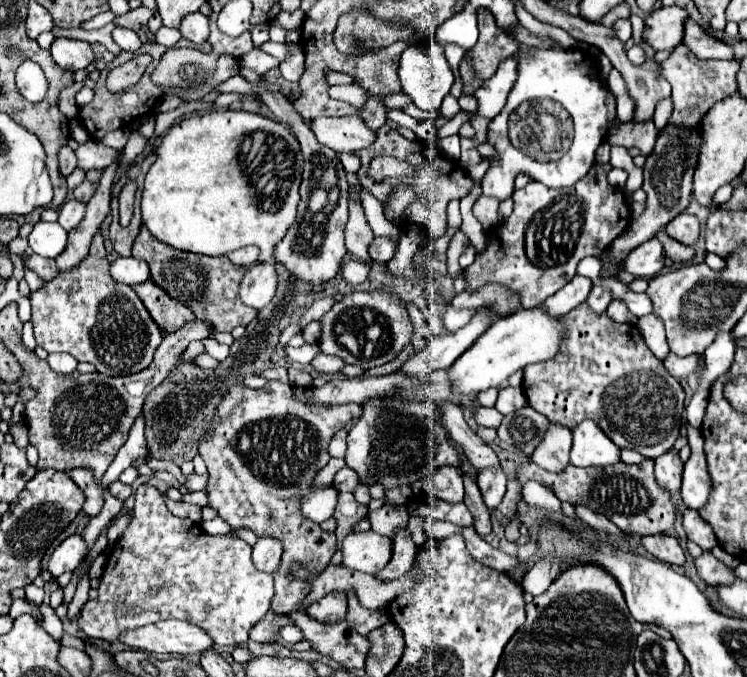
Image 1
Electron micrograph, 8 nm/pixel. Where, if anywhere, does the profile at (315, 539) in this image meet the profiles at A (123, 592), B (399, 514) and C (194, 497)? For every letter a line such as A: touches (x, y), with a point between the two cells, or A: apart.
A: touches (273, 591)
B: apart
C: touches (207, 496)

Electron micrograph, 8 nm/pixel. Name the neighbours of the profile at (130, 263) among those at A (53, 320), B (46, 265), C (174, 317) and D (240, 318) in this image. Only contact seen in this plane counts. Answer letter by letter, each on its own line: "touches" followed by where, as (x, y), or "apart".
A: touches (115, 279)
B: apart
C: touches (140, 282)
D: touches (144, 261)

